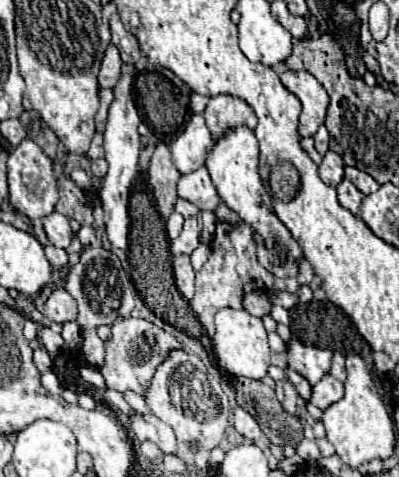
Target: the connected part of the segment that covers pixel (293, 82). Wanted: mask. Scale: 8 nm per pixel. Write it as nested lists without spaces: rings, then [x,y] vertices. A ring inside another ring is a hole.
[[[286,70],[280,74],[280,82],[302,102],[302,114],[298,124],[300,136],[314,136],[318,126],[324,124],[328,94],[322,84],[310,72]]]

